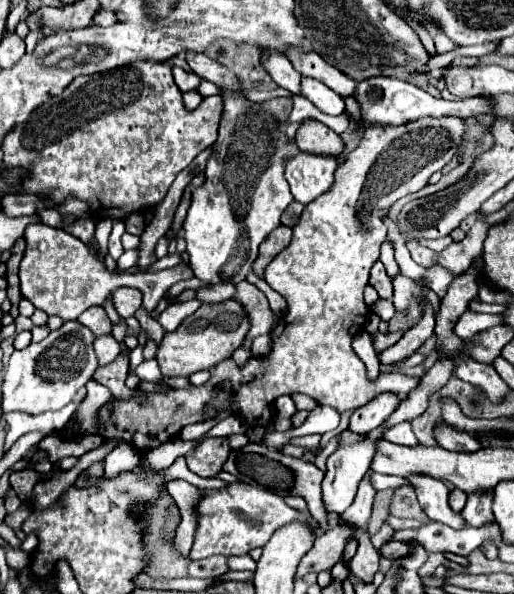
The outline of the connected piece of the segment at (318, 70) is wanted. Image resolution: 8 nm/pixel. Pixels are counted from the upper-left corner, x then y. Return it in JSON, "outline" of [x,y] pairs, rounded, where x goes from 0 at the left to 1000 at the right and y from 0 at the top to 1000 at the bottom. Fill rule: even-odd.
{"outline":[[[562,79],[554,86],[558,99],[570,106],[570,113],[593,126],[593,130],[609,130],[625,140],[632,140],[636,146],[644,146],[652,157],[660,157],[663,163],[671,160],[687,160],[687,143],[691,136],[671,130],[656,113],[640,109],[632,99],[625,99],[625,93],[617,93],[613,86],[597,86],[597,82],[582,82],[582,79]]]}

